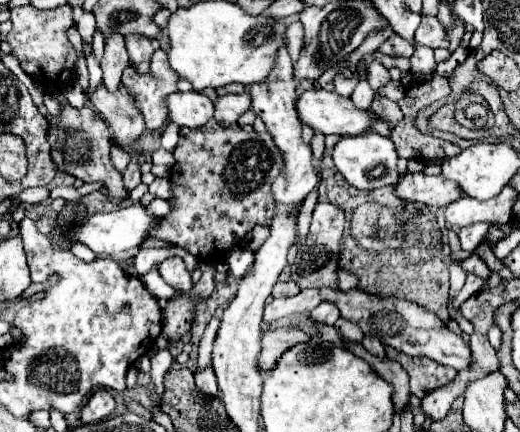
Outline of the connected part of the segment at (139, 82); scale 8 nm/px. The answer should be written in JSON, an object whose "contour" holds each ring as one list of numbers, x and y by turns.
{"contour":[[160,48,152,54,150,74,140,76,130,66,124,70,122,86,134,98,136,108,144,116,146,130,154,132,166,124,166,108,162,106,162,98,166,94,176,92,178,76,170,70,166,62,166,52]]}

